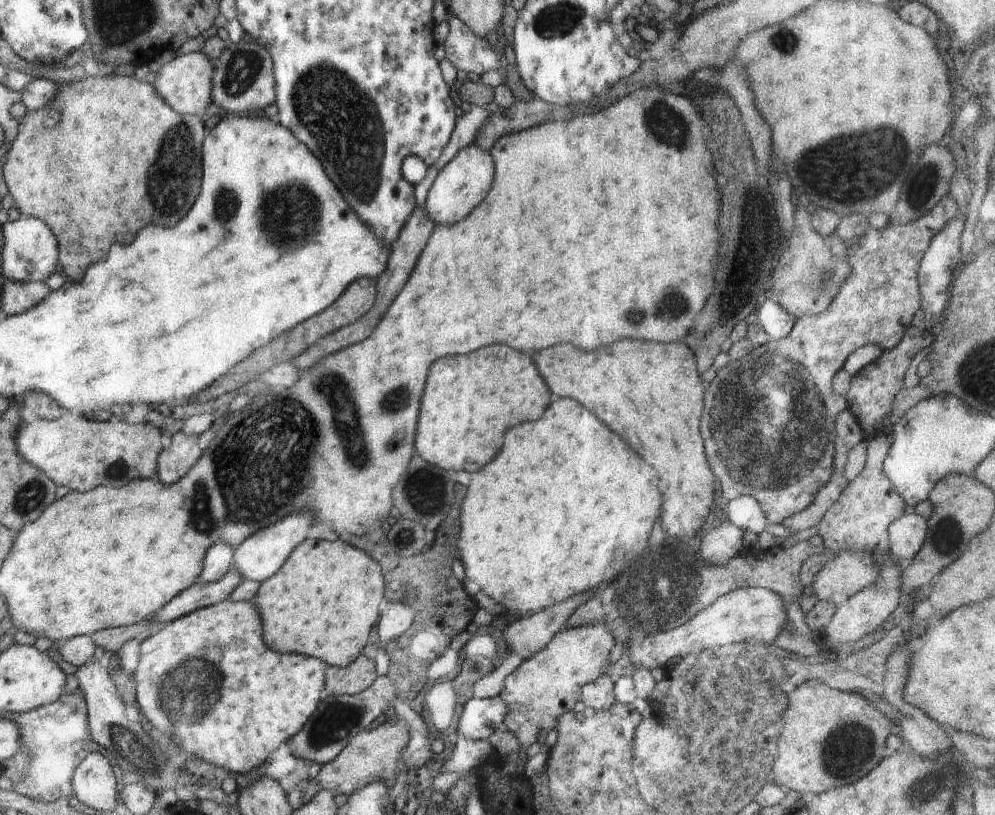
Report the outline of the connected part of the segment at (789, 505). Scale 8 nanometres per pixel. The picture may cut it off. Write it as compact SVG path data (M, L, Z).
M948 194L930 212L908 224L890 222L880 230L870 226L863 236L849 244L849 275L824 312L796 319L792 330L784 338L769 339L742 359L717 370L716 378L708 388L708 394L716 396L706 396L704 402L702 440L710 468L722 482L724 499L729 501L742 495L751 495L762 507L766 518L771 523L778 524L783 519L802 512L811 504L817 490L829 482L835 467L835 416L847 408L844 396L832 391L832 377L843 368L846 359L857 348L871 343L889 350L902 340L921 308L917 279L921 258L933 236L956 214L957 204Z

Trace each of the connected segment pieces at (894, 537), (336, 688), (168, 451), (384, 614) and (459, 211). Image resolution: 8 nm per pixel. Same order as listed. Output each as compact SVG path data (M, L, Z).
M916 514L903 515L889 527L889 553L900 562L912 562L926 544L927 522Z
M360 655L345 667L329 665L324 689L329 696L355 695L366 690L377 677L375 661Z
M177 432L172 436L172 443L162 449L158 455L158 478L164 484L174 484L178 482L187 472L198 462L200 458L200 448L196 446L196 436L188 436Z
M385 601L381 609L380 620L373 632L381 645L404 635L415 621L416 613L407 602Z
M476 144L468 145L455 155L451 161L438 171L438 175L428 191L425 211L434 226L456 224L464 220L492 188L494 180L494 161L492 155Z

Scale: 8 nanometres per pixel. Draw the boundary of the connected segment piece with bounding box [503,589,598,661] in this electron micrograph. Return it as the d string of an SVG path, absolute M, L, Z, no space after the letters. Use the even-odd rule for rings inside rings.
M587 589L582 595L574 595L564 602L553 604L551 607L544 609L541 613L519 620L513 620L504 630L503 636L505 645L512 653L518 654L525 661L537 652L540 652L552 640L552 637L562 631L568 617L578 608L583 602L586 602L590 597L596 595L598 589Z

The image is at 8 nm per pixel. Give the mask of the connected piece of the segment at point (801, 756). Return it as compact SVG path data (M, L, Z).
M821 680L803 682L796 690L787 694L789 705L783 712L785 724L780 731L777 745L779 755L772 765L771 781L786 791L795 790L804 797L826 792L834 786L854 784L858 778L866 776L872 768L888 756L886 739L896 728L879 708L858 693L831 688Z

